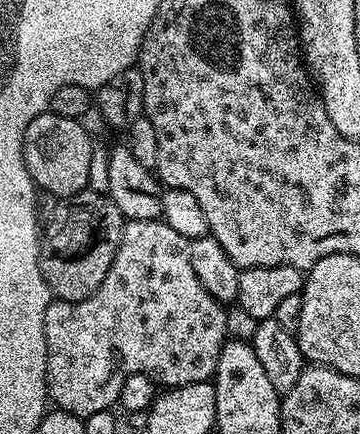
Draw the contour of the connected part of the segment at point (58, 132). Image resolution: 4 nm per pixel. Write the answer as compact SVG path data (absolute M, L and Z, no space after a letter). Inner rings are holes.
M38 113L35 121L27 125L23 137L25 168L40 190L58 197L77 195L89 186L88 173L95 152L95 145L85 132L84 122L52 113Z

